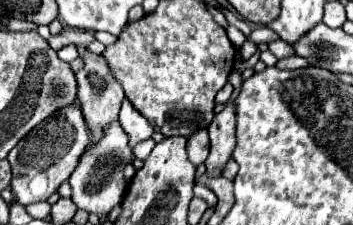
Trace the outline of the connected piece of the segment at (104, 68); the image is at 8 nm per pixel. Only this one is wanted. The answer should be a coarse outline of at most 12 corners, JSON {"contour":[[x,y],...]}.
{"contour":[[84,45],[78,101],[92,139],[118,119],[124,89],[102,55]]}

